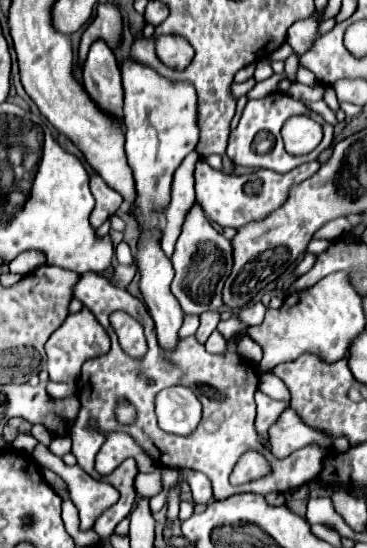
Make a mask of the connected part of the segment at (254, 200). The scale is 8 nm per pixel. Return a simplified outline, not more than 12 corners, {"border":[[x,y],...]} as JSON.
{"border":[[199,160],[197,202],[219,226],[277,210],[318,160],[287,174],[227,176]]}

